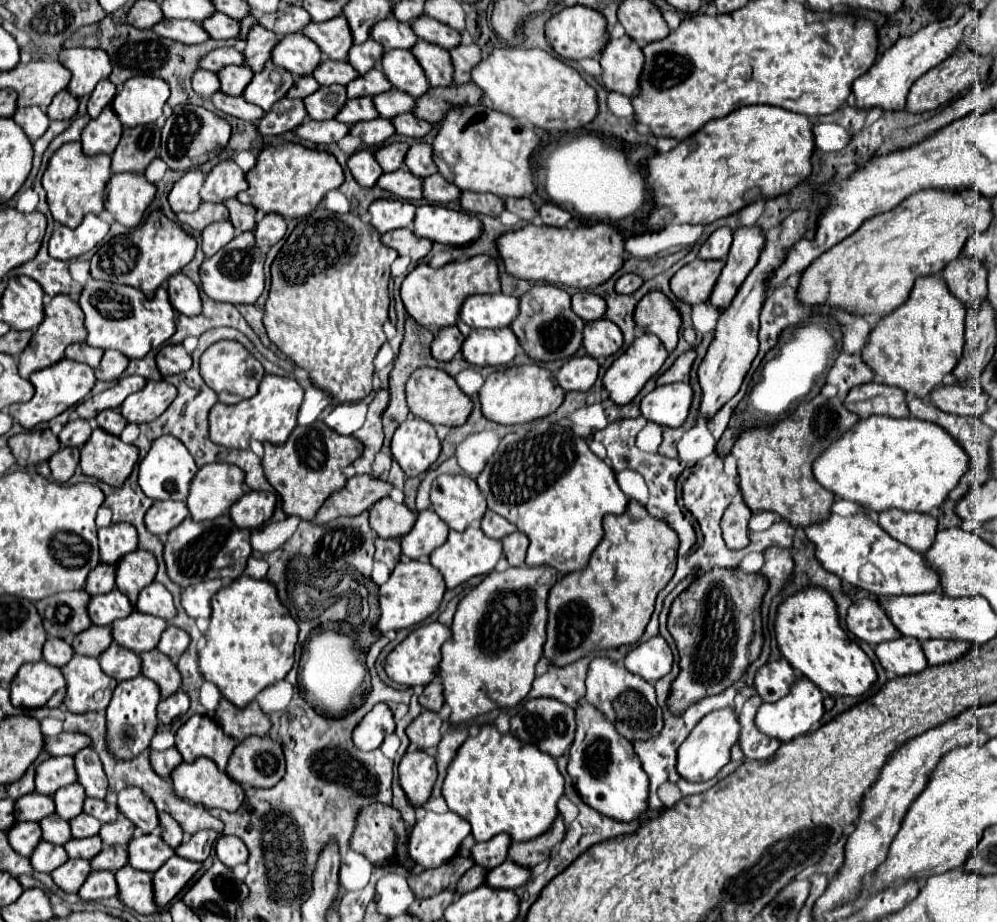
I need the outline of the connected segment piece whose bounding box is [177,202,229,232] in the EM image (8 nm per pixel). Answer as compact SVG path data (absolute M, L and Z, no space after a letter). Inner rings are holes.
M201 202L201 206L191 212L191 214L185 214L185 212L179 212L177 214L179 222L193 228L193 230L203 230L205 226L213 224L213 222L221 222L221 220L229 220L227 216L227 208L225 204L209 204L209 202Z

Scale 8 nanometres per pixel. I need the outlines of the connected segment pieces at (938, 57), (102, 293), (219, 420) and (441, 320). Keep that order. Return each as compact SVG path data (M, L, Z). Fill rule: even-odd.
M961 4L953 10L953 14L943 20L943 22L935 22L925 26L923 30L919 30L913 36L901 38L895 46L891 46L879 62L875 62L863 76L859 76L853 82L853 96L855 96L855 108L857 110L881 110L881 112L899 112L905 108L907 102L907 94L909 88L913 86L913 82L925 74L929 68L937 66L939 62L943 62L947 56L951 56L951 52L959 46L959 40L963 36L963 30L969 26L975 26L979 18L979 10L967 4Z
M91 278L83 288L79 304L85 312L85 328L89 332L85 342L95 348L113 348L127 358L143 358L149 350L159 348L175 334L175 310L165 288L159 288L155 298L149 300L139 288L113 286Z
M265 374L259 384L259 392L253 398L241 400L237 404L221 404L217 402L209 412L209 428L211 440L225 448L249 448L251 440L285 444L293 428L297 426L297 410L303 402L303 388L293 378Z
M473 256L467 260L449 262L441 268L429 268L427 264L417 264L403 284L401 284L401 300L407 312L427 328L443 328L455 326L459 322L459 310L465 298L471 294L495 294L499 292L499 270L497 262L491 256Z

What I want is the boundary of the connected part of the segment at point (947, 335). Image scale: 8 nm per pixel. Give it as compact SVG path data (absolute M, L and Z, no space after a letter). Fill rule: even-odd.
M919 276L909 294L909 300L879 320L875 330L869 334L869 344L863 350L863 360L873 368L877 380L889 386L897 386L909 394L925 398L931 390L943 384L943 378L951 374L963 356L965 346L965 308L951 296L947 282L941 276Z

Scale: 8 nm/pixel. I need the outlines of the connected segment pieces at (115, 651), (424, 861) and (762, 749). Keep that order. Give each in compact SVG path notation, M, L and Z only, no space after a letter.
M115 642L111 644L111 648L107 648L107 652L103 652L103 656L99 656L99 662L101 662L101 670L107 676L115 678L117 682L123 682L141 674L141 658L135 652Z
M427 812L425 818L417 820L411 830L409 856L423 870L439 868L451 860L451 856L455 856L461 842L469 834L469 822L455 812Z
M755 694L743 704L741 714L739 714L739 724L741 724L739 746L745 754L745 760L767 760L781 746L779 740L771 740L769 736L763 736L755 728L753 718L759 706L761 706L761 698Z

